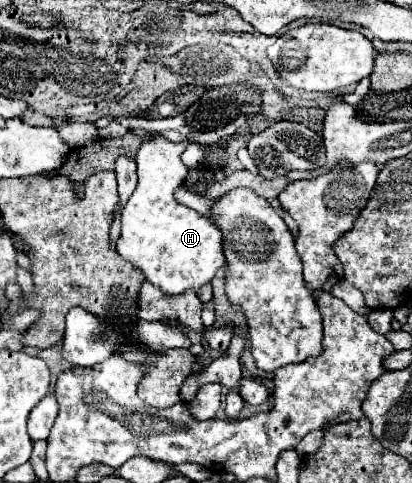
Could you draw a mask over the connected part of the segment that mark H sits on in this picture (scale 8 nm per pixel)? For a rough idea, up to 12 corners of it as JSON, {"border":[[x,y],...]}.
{"border":[[192,141],[136,151],[118,253],[168,295],[226,263],[222,233],[174,199]]}

